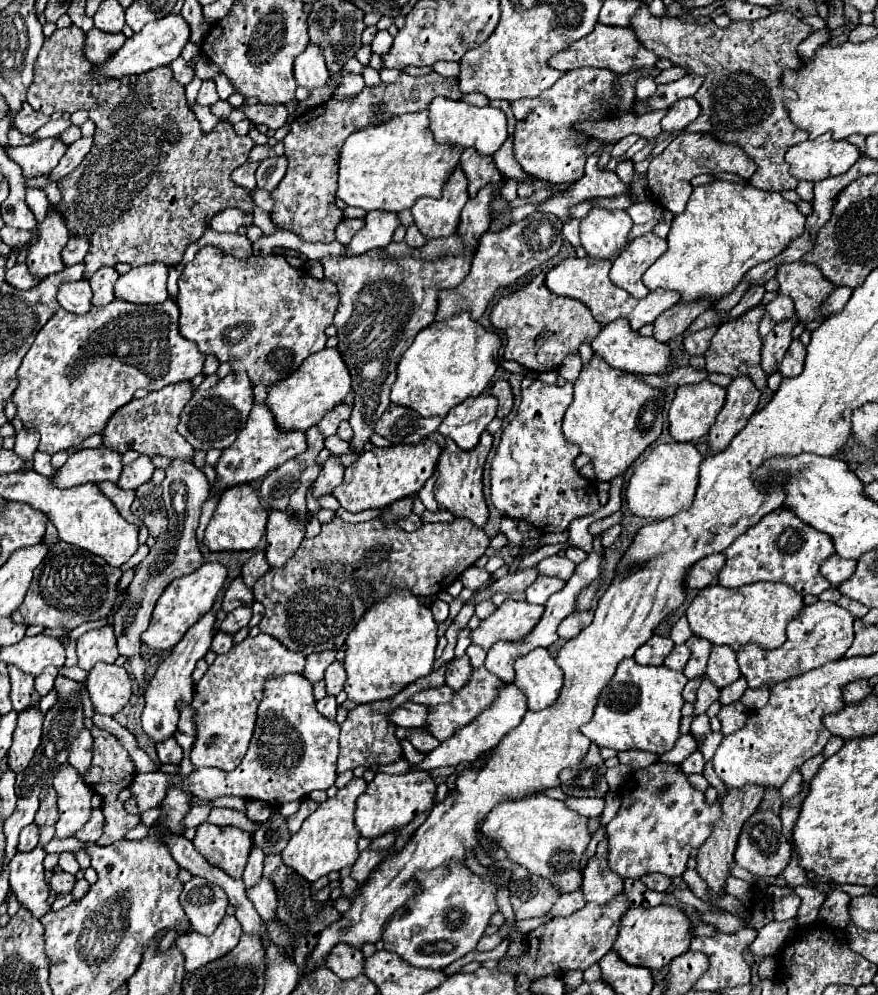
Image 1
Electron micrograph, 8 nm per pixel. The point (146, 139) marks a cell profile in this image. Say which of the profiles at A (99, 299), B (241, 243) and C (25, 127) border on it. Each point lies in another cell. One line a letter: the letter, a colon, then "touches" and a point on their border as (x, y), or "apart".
A: touches (99, 268)
B: touches (194, 242)
C: touches (37, 110)

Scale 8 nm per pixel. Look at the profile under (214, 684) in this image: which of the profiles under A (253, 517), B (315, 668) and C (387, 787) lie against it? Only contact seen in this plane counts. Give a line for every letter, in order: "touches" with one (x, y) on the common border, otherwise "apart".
A: apart
B: touches (304, 664)
C: apart

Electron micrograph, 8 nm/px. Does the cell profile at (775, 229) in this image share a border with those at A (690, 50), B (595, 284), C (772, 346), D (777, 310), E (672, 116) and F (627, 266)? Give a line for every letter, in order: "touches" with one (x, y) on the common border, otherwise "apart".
A: touches (762, 188)
B: touches (669, 290)
C: apart
D: apart
E: apart
F: touches (652, 264)

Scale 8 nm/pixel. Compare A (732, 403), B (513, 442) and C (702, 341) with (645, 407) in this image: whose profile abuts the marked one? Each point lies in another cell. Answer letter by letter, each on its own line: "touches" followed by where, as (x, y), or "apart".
A: apart
B: touches (562, 422)
C: apart

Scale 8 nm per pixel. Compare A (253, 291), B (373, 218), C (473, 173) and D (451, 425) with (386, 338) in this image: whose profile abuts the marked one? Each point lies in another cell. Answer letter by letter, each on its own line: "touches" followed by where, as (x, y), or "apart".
A: touches (338, 296)
B: touches (363, 253)
C: touches (484, 187)
D: apart

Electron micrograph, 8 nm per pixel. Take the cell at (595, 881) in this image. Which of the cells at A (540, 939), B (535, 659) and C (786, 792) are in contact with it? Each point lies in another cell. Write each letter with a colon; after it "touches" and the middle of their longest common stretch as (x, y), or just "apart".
A: touches (606, 902)
B: apart
C: apart

